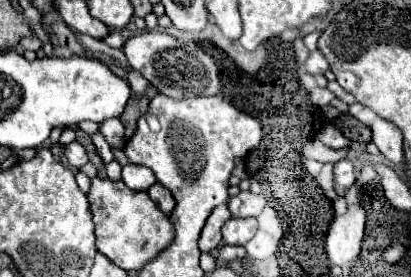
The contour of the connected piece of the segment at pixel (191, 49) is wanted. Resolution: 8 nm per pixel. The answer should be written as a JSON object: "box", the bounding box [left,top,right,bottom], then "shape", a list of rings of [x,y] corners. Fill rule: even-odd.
{"box":[123,30,221,100],"shape":[[[151,30],[131,38],[123,50],[129,64],[169,98],[183,100],[193,96],[215,96],[221,92],[221,80],[215,60],[195,44],[181,44],[177,38],[165,32]]]}

